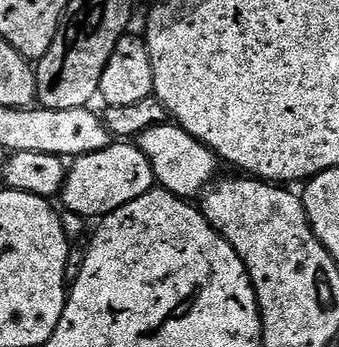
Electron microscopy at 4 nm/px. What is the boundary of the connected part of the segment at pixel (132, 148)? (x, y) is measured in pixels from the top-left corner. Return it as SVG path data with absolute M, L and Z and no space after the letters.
M112 142L106 150L95 151L94 154L75 157L65 173L64 185L61 188L60 200L64 202L64 208L72 213L78 213L86 220L102 218L130 201L140 198L143 194L155 187L152 161L139 145L132 142Z

